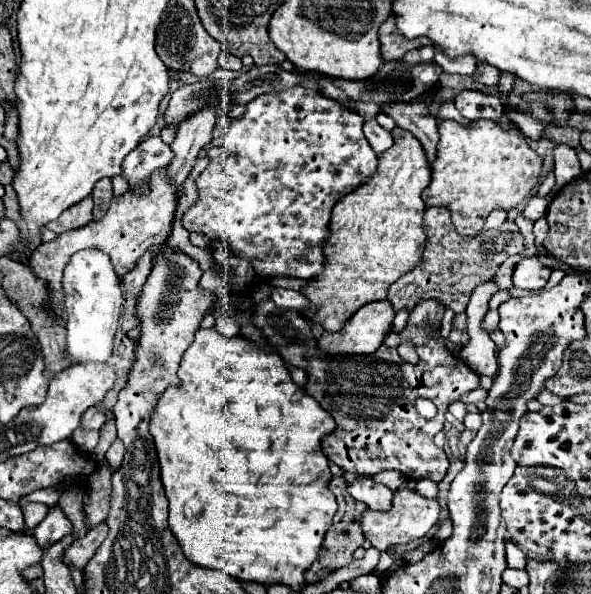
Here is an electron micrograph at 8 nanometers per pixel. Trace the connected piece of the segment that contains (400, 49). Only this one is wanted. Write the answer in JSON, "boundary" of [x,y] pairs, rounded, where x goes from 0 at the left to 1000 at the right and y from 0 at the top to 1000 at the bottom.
{"boundary":[[[660,27],[640,51],[640,64],[643,64],[643,88],[646,88],[646,101],[660,104],[660,101],[680,101],[687,88],[707,81],[707,77],[721,77],[728,74],[728,67],[707,64],[707,67],[687,67],[684,61],[677,61],[667,47],[667,30]]]}

